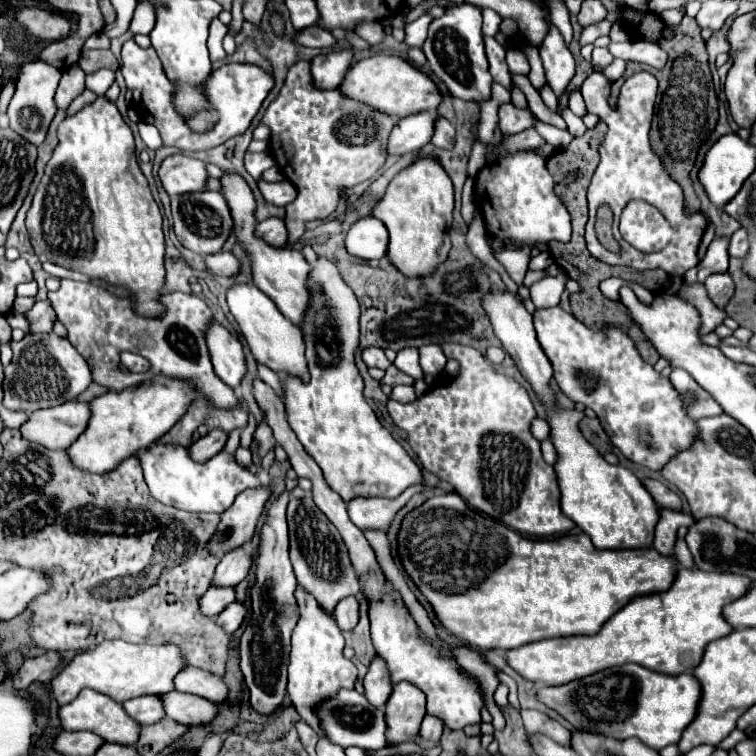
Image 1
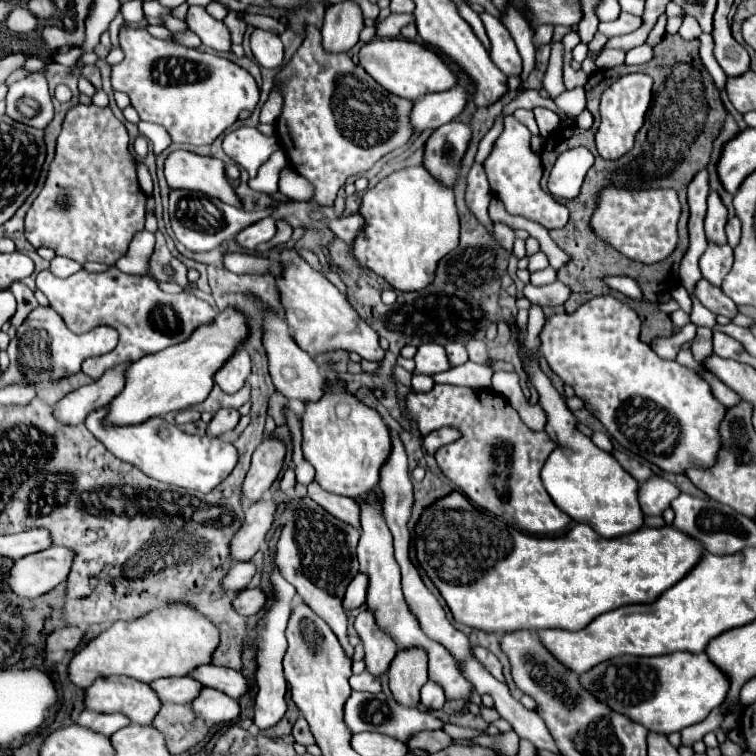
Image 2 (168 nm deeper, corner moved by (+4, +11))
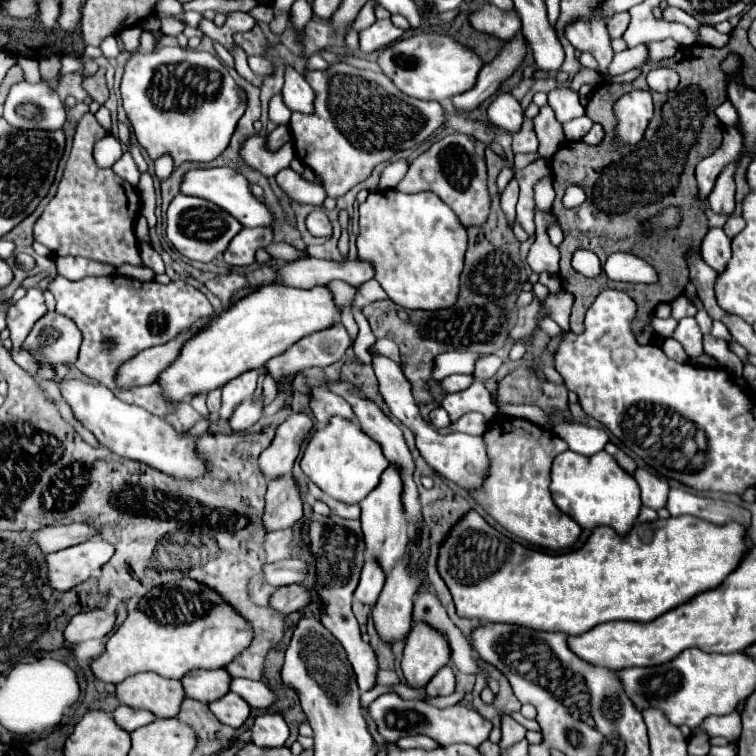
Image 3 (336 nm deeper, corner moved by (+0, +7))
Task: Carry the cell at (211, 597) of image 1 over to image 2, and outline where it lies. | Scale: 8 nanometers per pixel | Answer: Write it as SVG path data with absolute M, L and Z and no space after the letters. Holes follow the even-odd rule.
M233 563L229 573L221 579L221 587L227 593L235 593L247 587L247 583L251 581L251 577L255 575L255 567L253 563Z

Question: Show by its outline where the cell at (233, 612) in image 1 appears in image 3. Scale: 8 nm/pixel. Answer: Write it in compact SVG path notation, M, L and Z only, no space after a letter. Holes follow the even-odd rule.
M297 583L297 585L279 587L275 591L275 595L271 597L269 605L273 605L273 609L289 615L293 611L301 611L303 607L311 605L311 601L313 601L313 595L301 583Z

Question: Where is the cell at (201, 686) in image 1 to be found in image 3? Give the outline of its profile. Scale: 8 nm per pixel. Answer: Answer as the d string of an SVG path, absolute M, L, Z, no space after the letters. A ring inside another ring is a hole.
M233 679L231 691L241 695L245 701L249 701L251 707L255 709L269 709L275 705L277 695L271 687L267 687L263 681L253 681L253 679Z

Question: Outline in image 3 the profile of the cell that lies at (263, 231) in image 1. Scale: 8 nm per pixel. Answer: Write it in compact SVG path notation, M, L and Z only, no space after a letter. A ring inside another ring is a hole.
M241 229L223 253L223 263L229 267L247 267L255 261L255 251L267 247L271 241L271 229Z

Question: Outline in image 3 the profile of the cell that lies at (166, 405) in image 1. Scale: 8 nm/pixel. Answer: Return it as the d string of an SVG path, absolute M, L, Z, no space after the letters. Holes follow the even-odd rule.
M269 283L251 293L249 297L233 303L211 325L189 339L179 359L161 373L159 385L167 401L183 403L197 393L213 391L231 381L233 377L263 367L271 357L285 353L301 337L333 327L341 317L341 309L333 293L325 285L311 289Z

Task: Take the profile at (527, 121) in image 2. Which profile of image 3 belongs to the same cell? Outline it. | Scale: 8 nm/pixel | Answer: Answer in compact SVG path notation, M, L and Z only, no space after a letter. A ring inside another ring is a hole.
M541 107L541 113L533 119L535 123L535 133L539 137L539 153L545 159L551 159L557 149L561 149L561 145L565 143L565 135L563 135L563 127L559 125L559 121L555 119L551 107Z

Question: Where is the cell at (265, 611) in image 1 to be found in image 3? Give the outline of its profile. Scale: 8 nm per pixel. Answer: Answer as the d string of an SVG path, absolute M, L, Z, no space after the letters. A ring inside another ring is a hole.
M265 713L259 715L251 727L253 743L263 749L283 747L289 737L289 727L279 713Z

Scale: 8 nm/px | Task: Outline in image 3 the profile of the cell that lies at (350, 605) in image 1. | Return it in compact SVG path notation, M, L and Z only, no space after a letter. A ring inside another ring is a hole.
M367 559L361 571L361 581L355 589L355 599L367 605L375 605L381 589L385 583L385 573L383 569L377 565L375 559Z

